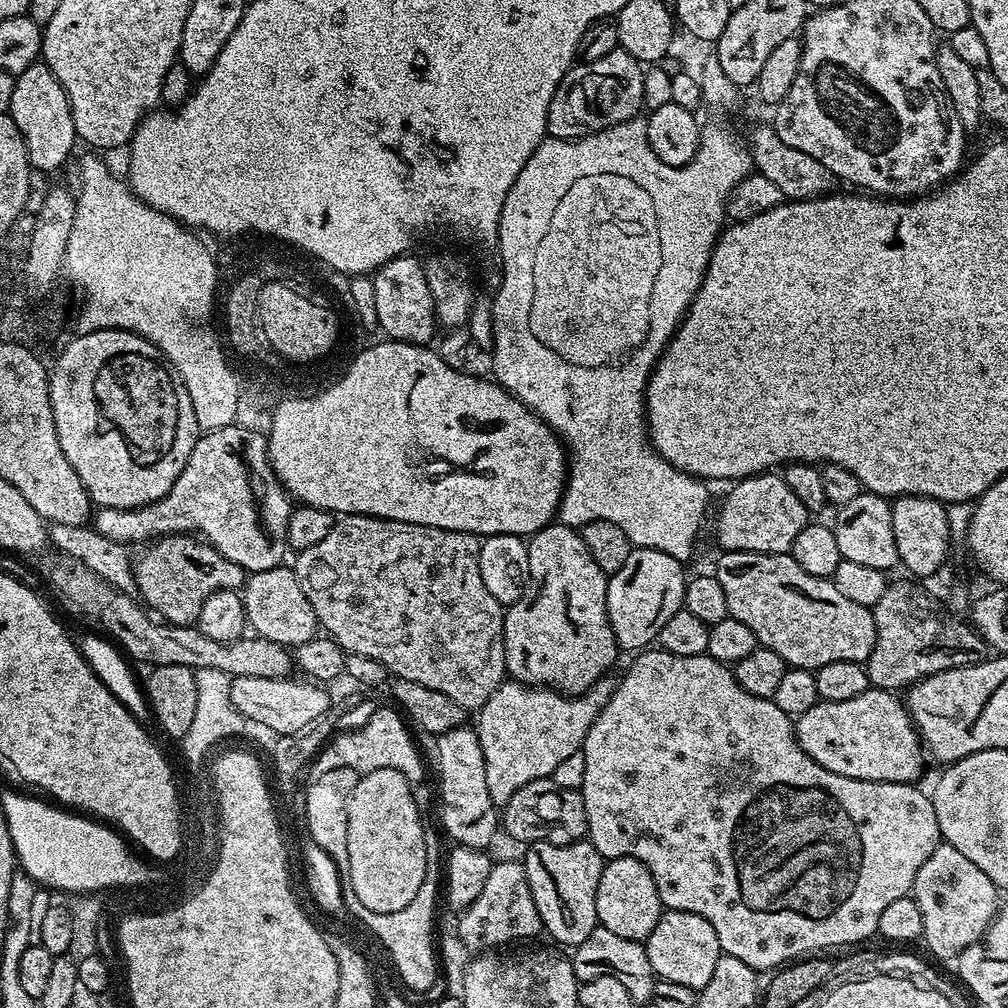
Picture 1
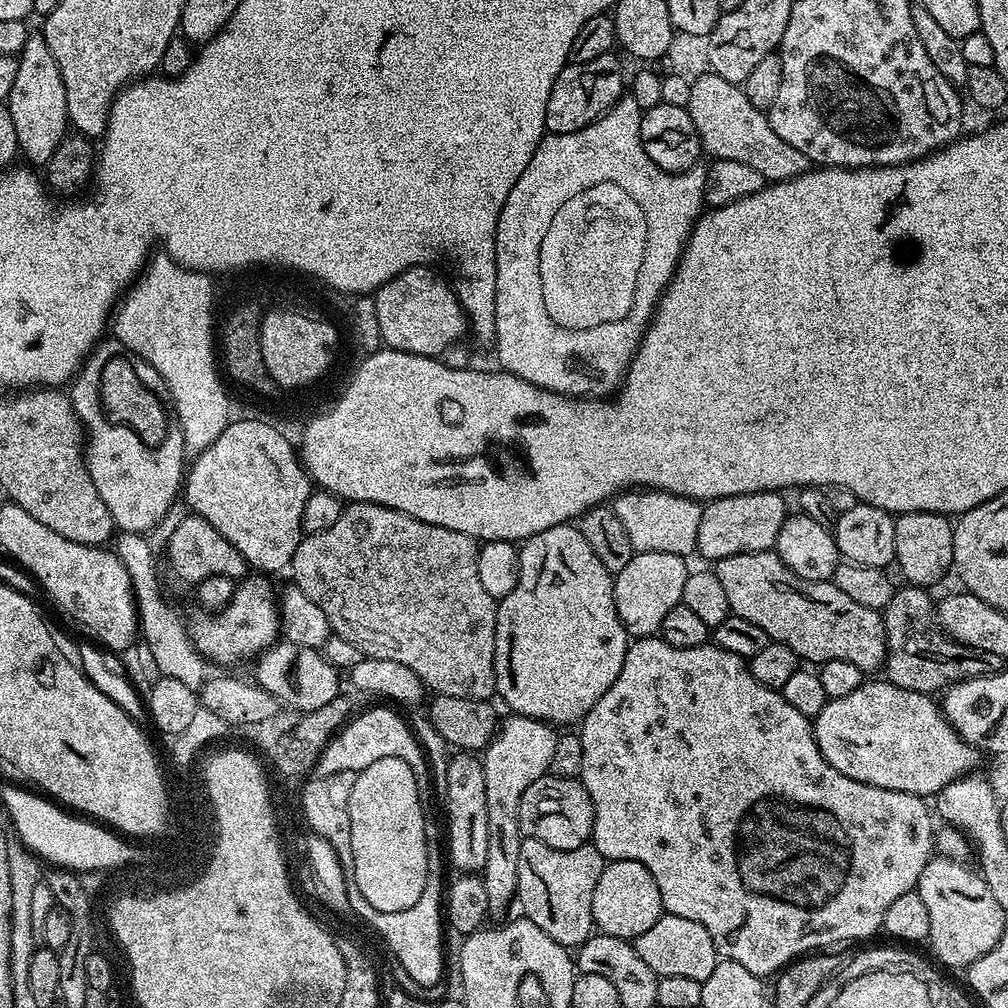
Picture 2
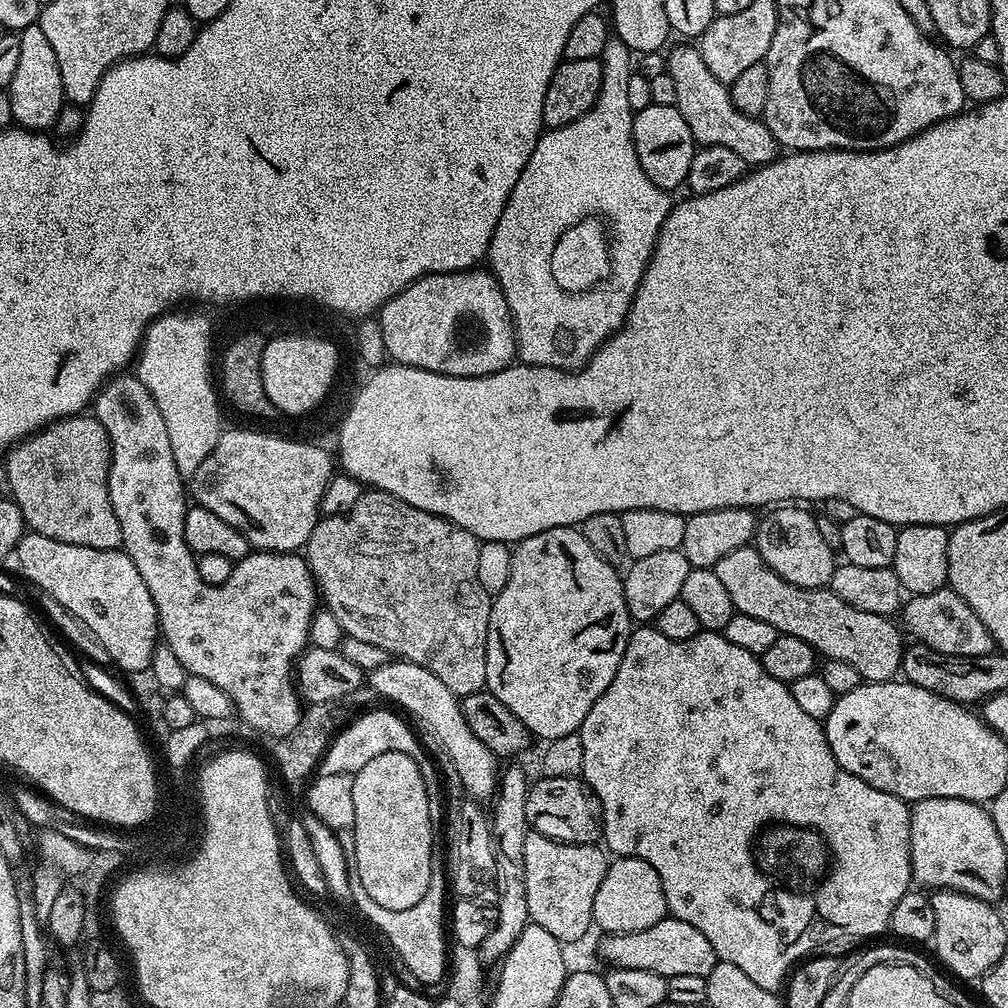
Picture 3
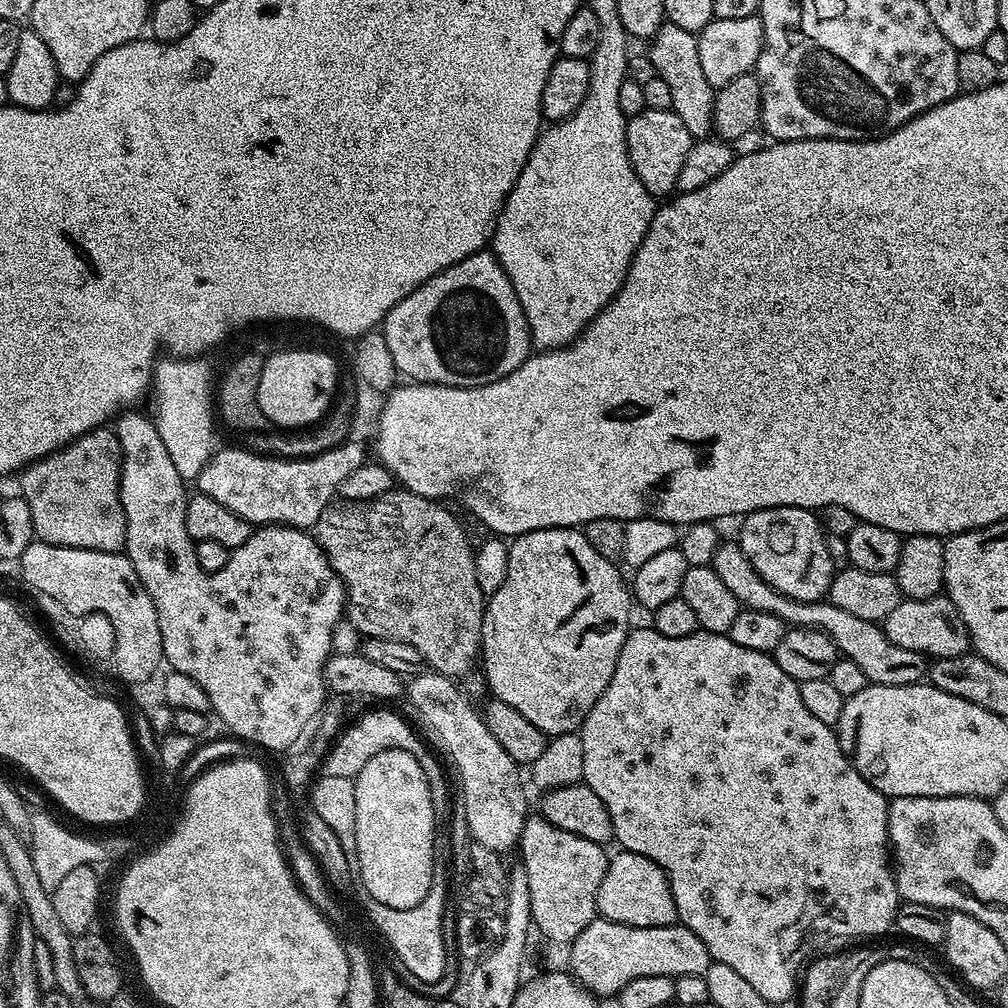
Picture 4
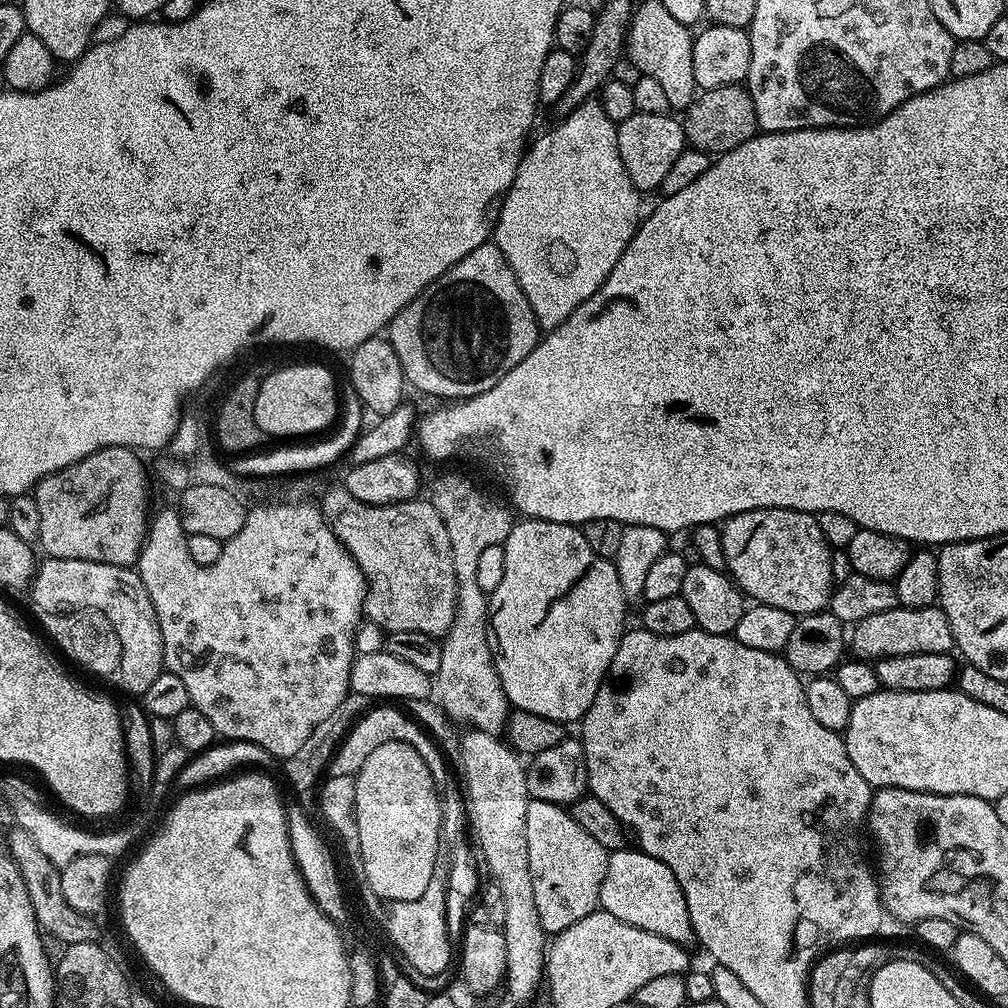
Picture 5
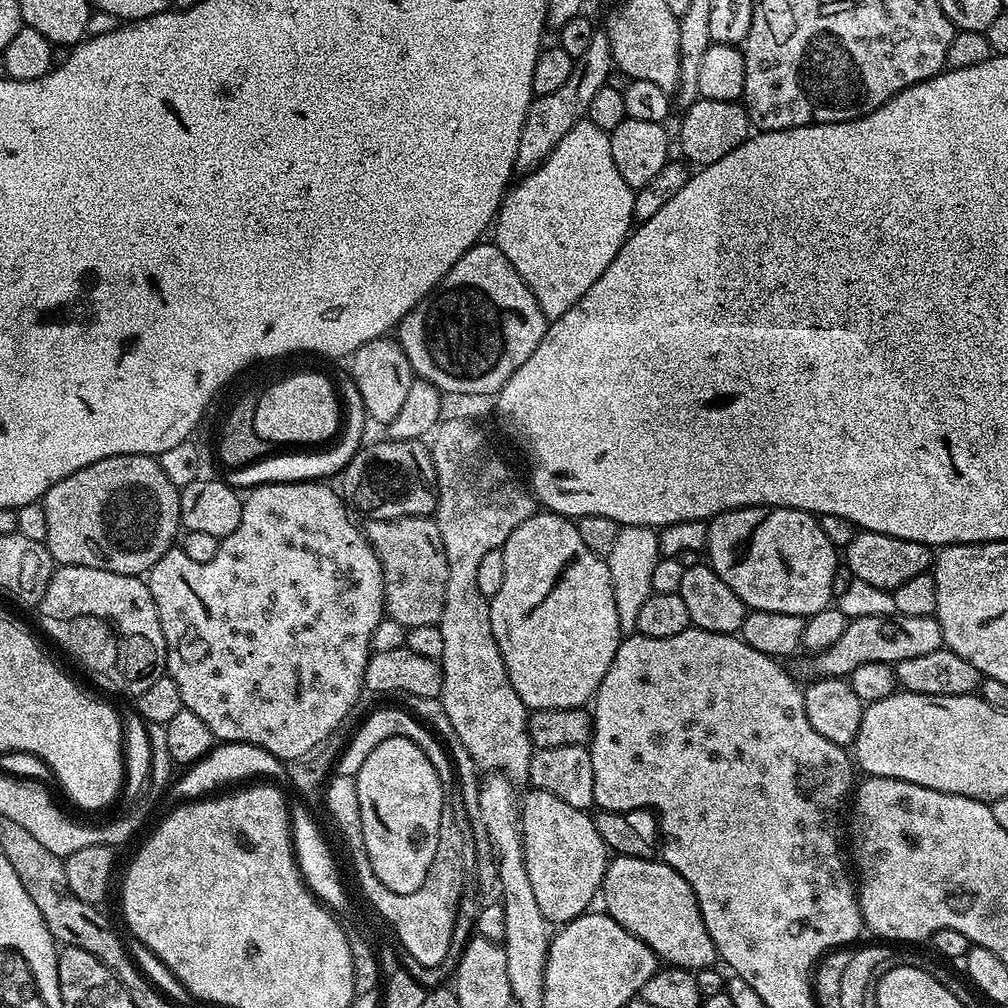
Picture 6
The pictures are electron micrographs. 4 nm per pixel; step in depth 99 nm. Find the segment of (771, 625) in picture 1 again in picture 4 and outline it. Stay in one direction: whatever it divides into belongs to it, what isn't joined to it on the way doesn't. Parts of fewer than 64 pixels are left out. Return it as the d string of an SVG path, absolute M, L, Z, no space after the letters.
M720 543L716 548L716 553L714 554L710 566L718 574L718 578L722 578L723 584L736 595L738 602L743 607L749 608L750 610L762 610L765 614L778 614L778 618L782 618L785 625L788 626L795 626L797 628L817 628L818 630L822 630L834 642L837 653L839 653L843 659L852 660L862 669L862 674L866 674L869 684L910 686L911 684L921 683L921 681L925 679L926 657L922 654L918 654L914 650L906 650L902 646L894 646L894 642L890 642L890 638L886 638L884 629L879 623L871 624L862 618L854 618L854 614L849 614L846 610L829 604L827 599L815 600L814 602L798 602L794 598L786 598L782 594L778 594L769 584L762 582L762 578L754 570L754 566L750 566L746 554L742 554L739 543Z

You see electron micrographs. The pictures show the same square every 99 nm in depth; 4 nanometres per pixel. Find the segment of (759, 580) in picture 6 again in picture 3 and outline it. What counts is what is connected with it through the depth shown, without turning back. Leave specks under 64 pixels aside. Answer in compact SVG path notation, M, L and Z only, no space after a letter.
M773 507L767 513L769 516L765 520L761 519L759 521L754 546L760 552L760 557L764 559L766 566L770 566L770 570L774 570L774 574L778 574L786 582L790 582L794 586L802 586L803 588L828 588L832 583L832 575L838 563L838 556L835 551L826 546L825 541L821 537L821 531L818 530L817 517L808 513L804 508L807 507Z

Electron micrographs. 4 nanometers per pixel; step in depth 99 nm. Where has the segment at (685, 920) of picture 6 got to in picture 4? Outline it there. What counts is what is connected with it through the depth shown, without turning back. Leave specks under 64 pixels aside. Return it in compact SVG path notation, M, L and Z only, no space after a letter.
M623 850L617 851L617 856L613 855L609 859L606 866L606 878L602 878L602 886L598 886L598 898L596 899L596 911L605 920L613 920L619 924L625 924L626 926L634 926L635 928L653 928L654 926L666 926L667 924L677 923L678 917L676 914L676 907L674 906L674 894L670 890L670 882L668 876L665 874L663 868L660 868L651 860L646 858L642 854L637 852L626 852Z

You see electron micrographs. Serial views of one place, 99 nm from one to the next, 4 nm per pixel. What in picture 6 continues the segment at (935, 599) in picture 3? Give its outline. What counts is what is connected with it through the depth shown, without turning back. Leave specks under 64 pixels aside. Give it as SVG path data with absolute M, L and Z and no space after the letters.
M893 614L878 618L858 618L848 621L846 630L842 630L842 638L838 638L834 646L811 657L812 668L820 678L847 678L865 662L882 662L894 666L905 658L919 658L922 654L930 654L943 647L942 630L935 616L910 618Z

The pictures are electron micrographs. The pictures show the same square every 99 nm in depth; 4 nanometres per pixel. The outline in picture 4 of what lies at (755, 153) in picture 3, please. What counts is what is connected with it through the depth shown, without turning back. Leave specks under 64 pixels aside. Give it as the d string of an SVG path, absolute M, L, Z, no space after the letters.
M667 22L661 24L656 35L647 45L646 54L650 62L654 62L656 75L670 86L670 98L672 99L672 111L682 118L686 130L690 130L693 138L704 138L713 131L712 111L714 110L714 98L716 93L706 82L706 73L702 70L702 62L698 62L697 33L682 30L682 26L674 26Z

